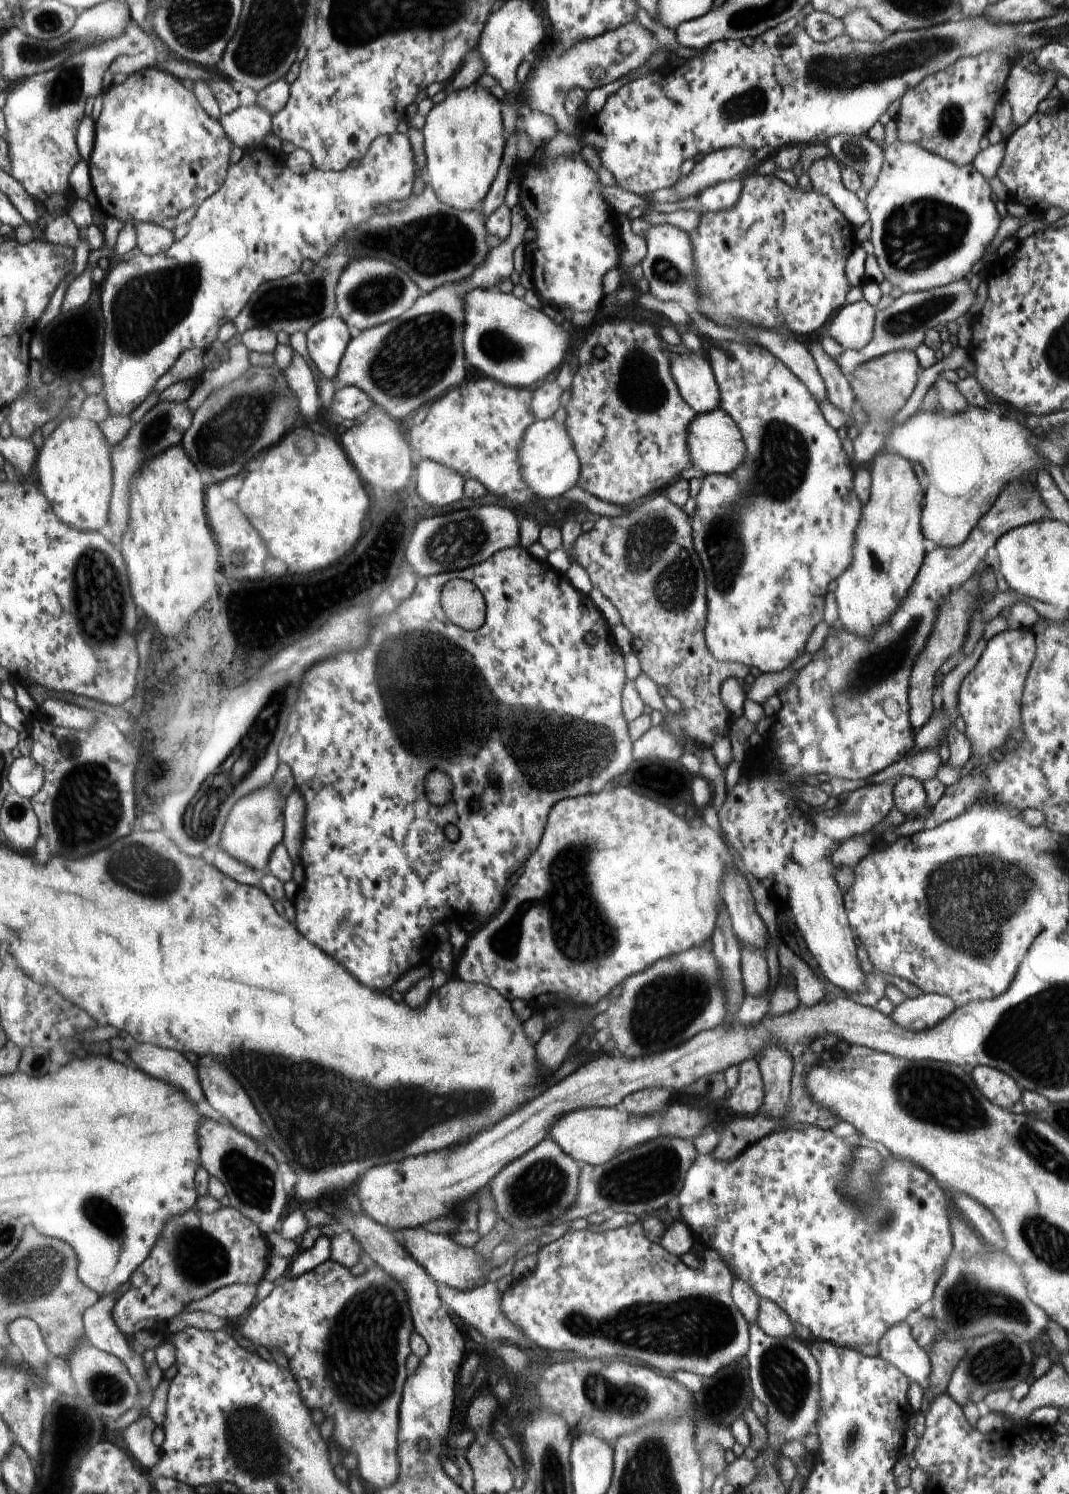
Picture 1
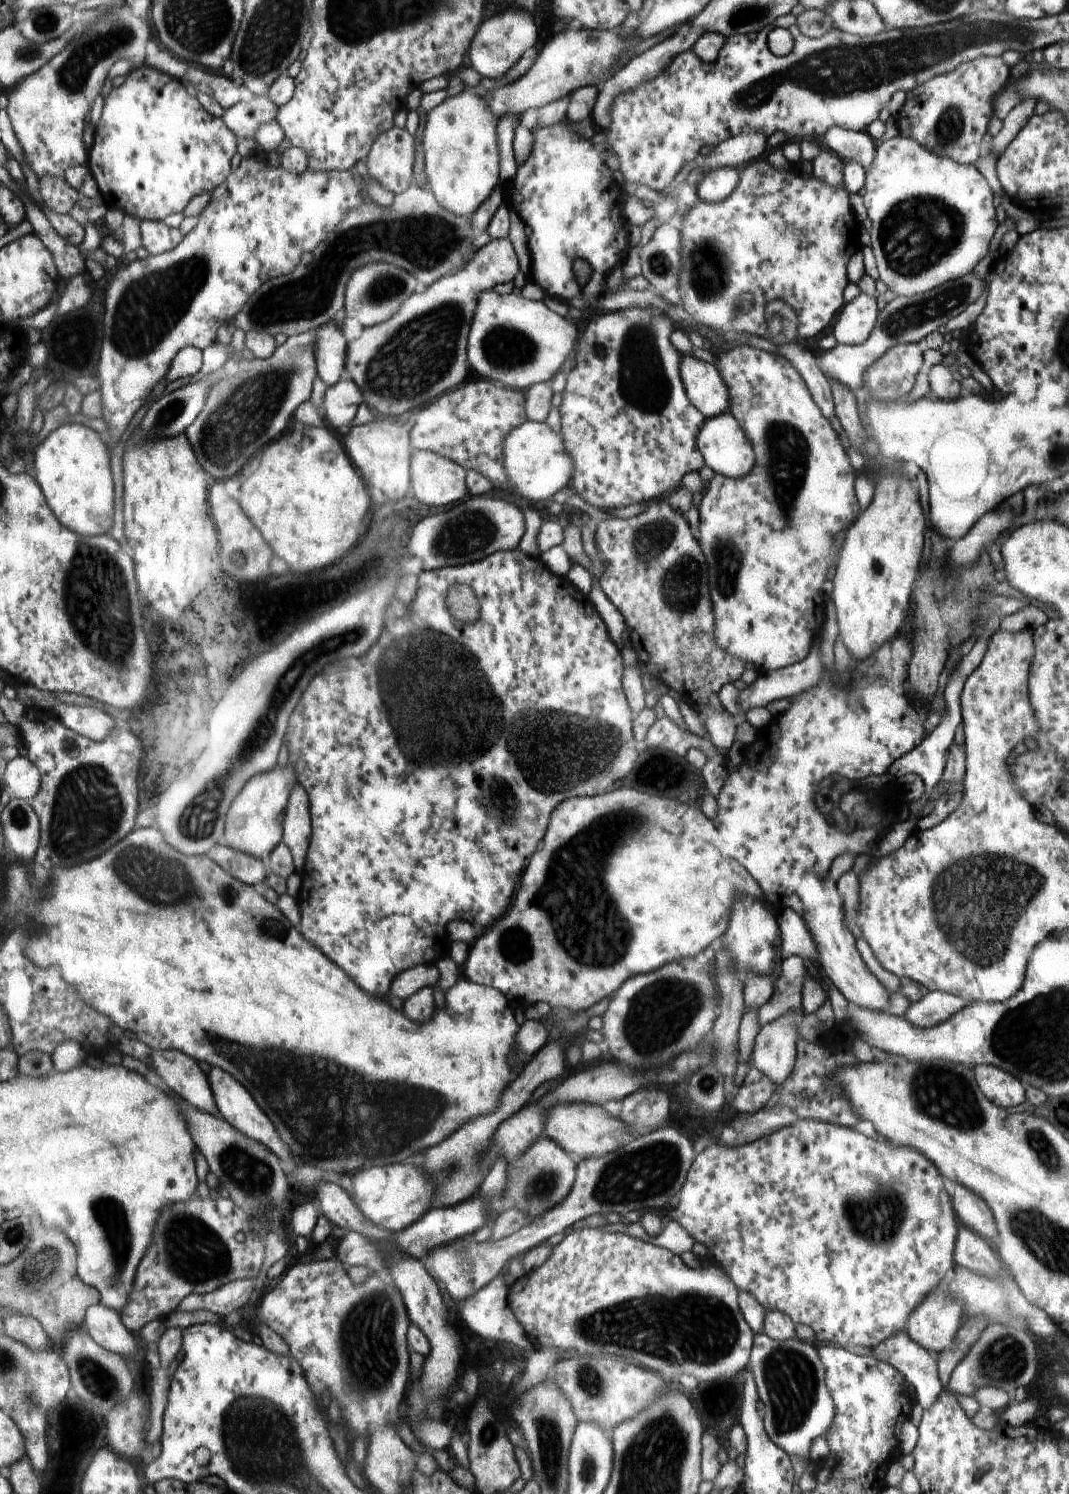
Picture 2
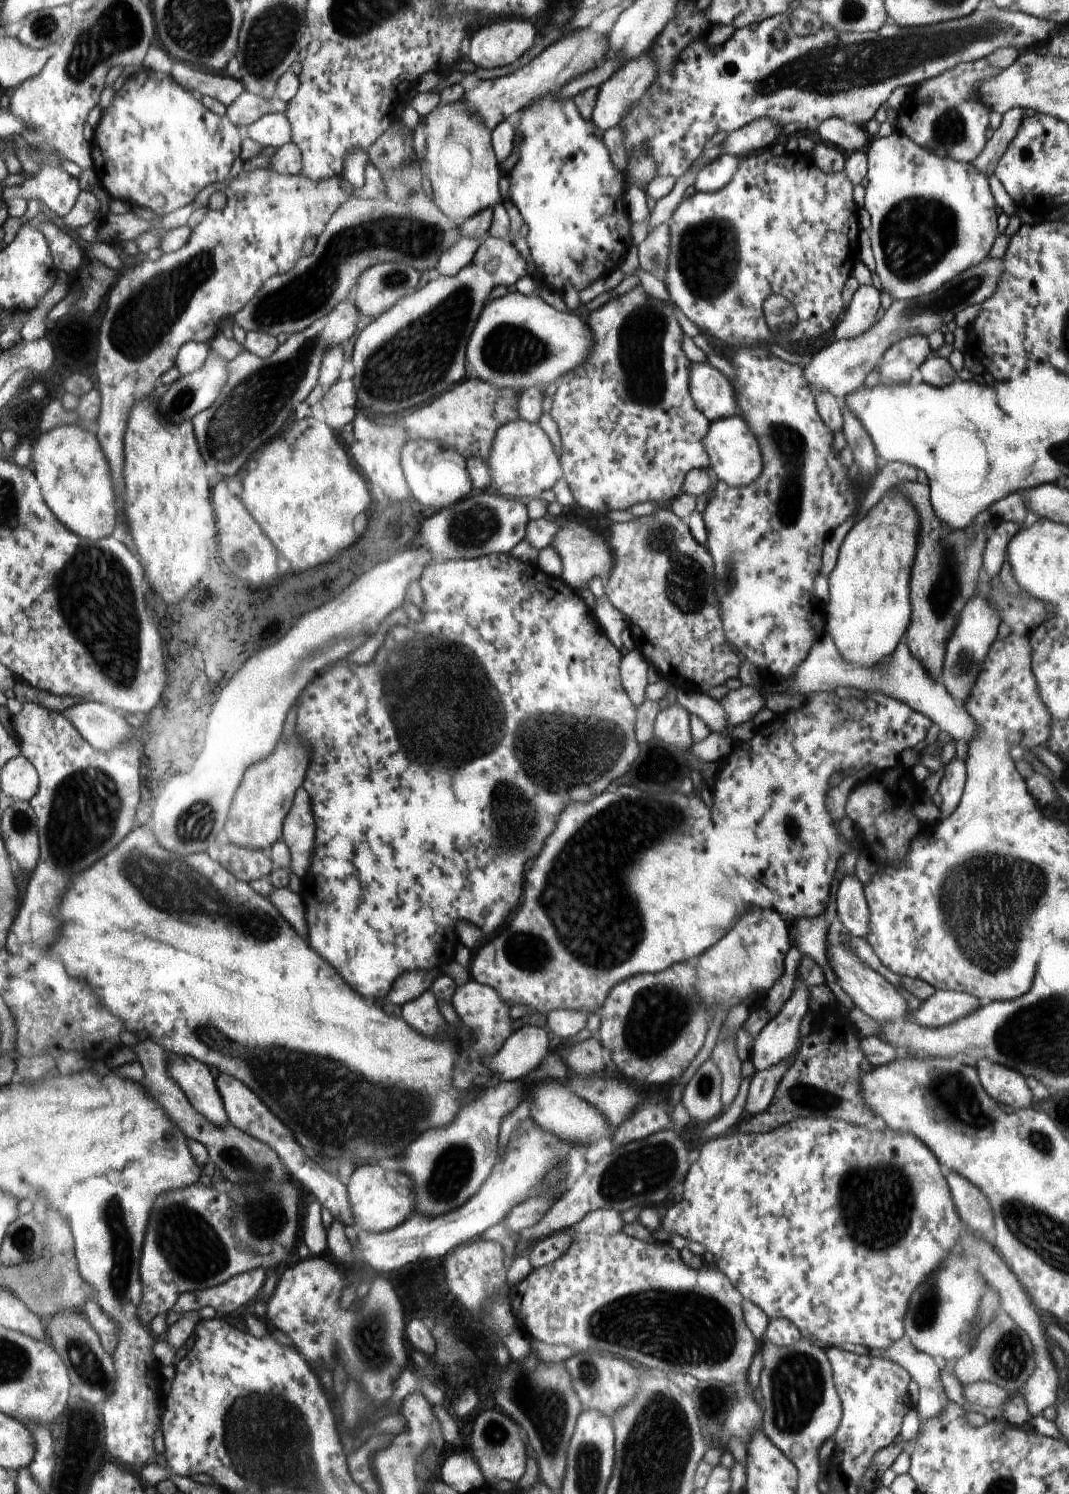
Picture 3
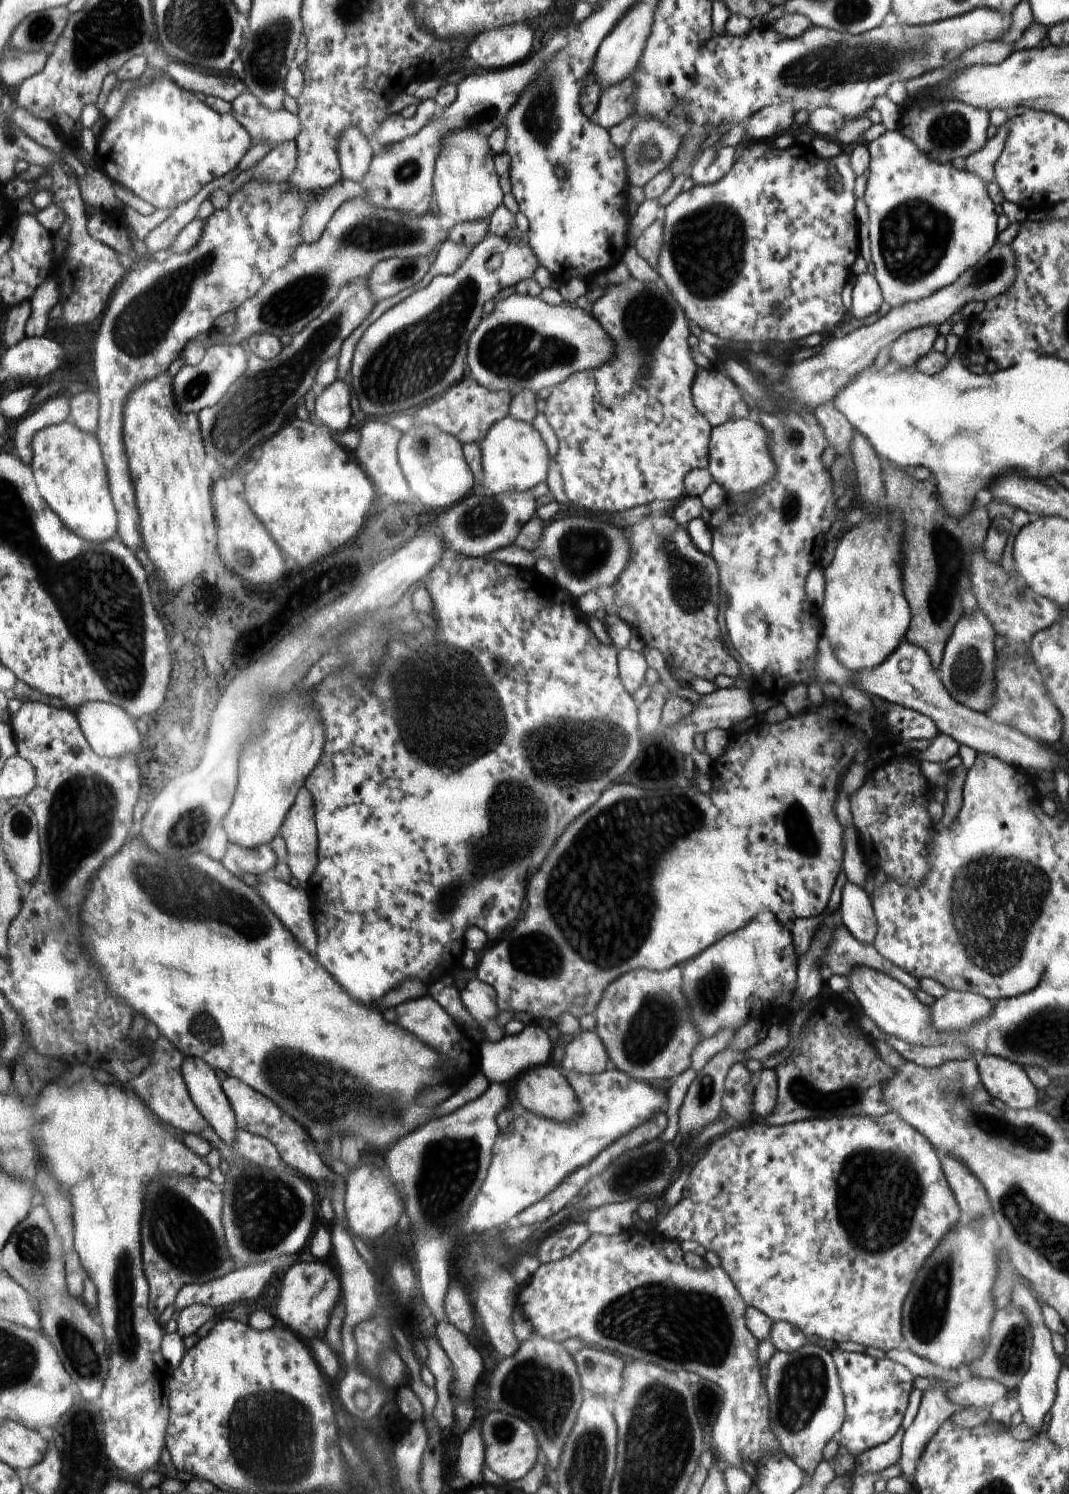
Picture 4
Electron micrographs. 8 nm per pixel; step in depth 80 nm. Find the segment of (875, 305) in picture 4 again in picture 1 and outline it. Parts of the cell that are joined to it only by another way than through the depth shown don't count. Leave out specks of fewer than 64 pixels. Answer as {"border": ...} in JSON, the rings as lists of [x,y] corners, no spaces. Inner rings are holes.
{"border":[[[864,298],[855,303],[848,303],[832,320],[828,332],[842,348],[860,350],[874,336],[876,313]]]}

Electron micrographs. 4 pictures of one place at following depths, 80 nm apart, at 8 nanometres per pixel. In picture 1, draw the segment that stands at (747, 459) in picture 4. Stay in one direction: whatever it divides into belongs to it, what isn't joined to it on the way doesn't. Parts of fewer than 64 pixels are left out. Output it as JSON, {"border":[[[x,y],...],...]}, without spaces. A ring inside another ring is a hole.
{"border":[[[722,409],[711,410],[710,413],[699,414],[688,428],[688,448],[691,458],[695,460],[695,468],[704,474],[730,474],[746,460],[746,444],[735,419]]]}

